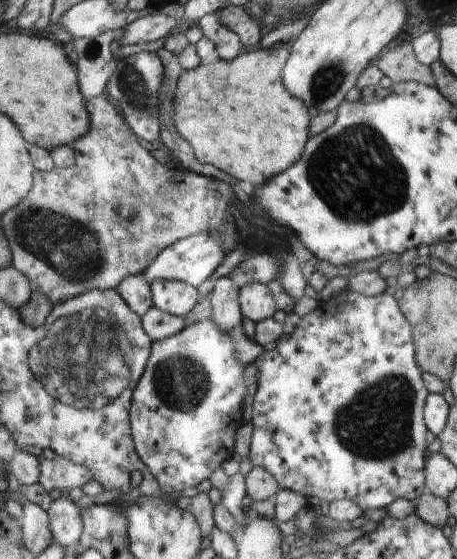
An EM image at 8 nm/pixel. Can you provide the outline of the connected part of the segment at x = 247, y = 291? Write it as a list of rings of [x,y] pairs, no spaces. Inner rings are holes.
[[[251,283],[240,288],[239,302],[242,306],[242,314],[252,321],[259,322],[262,319],[272,318],[276,313],[276,302],[271,288],[260,283]]]

